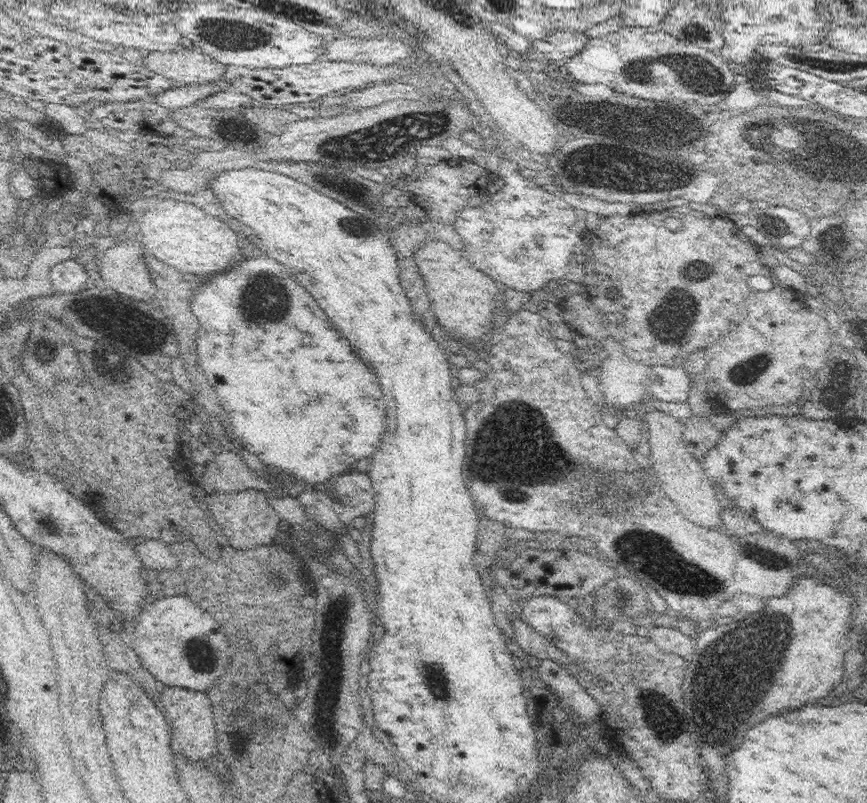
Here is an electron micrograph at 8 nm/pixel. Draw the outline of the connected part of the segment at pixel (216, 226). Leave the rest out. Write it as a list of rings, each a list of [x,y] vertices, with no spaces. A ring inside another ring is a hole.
[[[170,198],[158,202],[156,206],[144,212],[140,220],[140,230],[142,235],[139,239],[146,246],[147,254],[150,252],[156,260],[166,262],[182,272],[192,272],[198,276],[224,272],[228,266],[235,266],[242,256],[234,230],[224,222],[204,215],[196,201]]]

